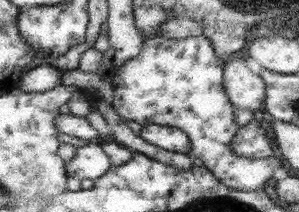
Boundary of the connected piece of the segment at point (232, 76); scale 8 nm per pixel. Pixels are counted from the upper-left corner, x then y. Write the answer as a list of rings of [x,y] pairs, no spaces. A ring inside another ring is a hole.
[[[231,56],[224,65],[227,94],[235,107],[255,110],[259,113],[261,103],[266,101],[266,81],[261,74],[253,73],[245,59]]]

